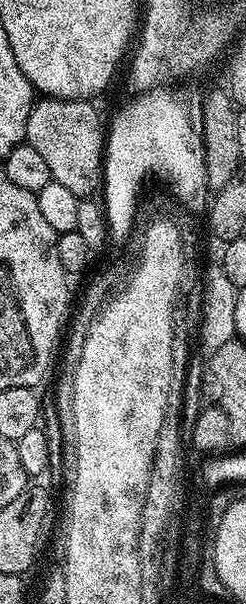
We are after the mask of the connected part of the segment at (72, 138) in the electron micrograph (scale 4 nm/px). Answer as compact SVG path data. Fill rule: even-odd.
M39 98L31 106L27 123L26 143L41 154L49 166L54 183L73 190L80 198L91 198L100 191L104 179L105 132L99 129L99 112L91 100L56 100Z

